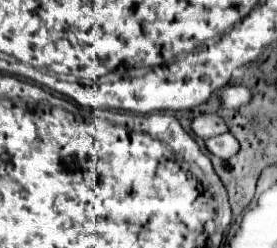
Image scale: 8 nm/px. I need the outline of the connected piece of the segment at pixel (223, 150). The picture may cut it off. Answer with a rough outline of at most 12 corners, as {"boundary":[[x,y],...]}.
{"boundary":[[229,133],[205,139],[209,153],[231,157],[239,151],[239,143]]}

